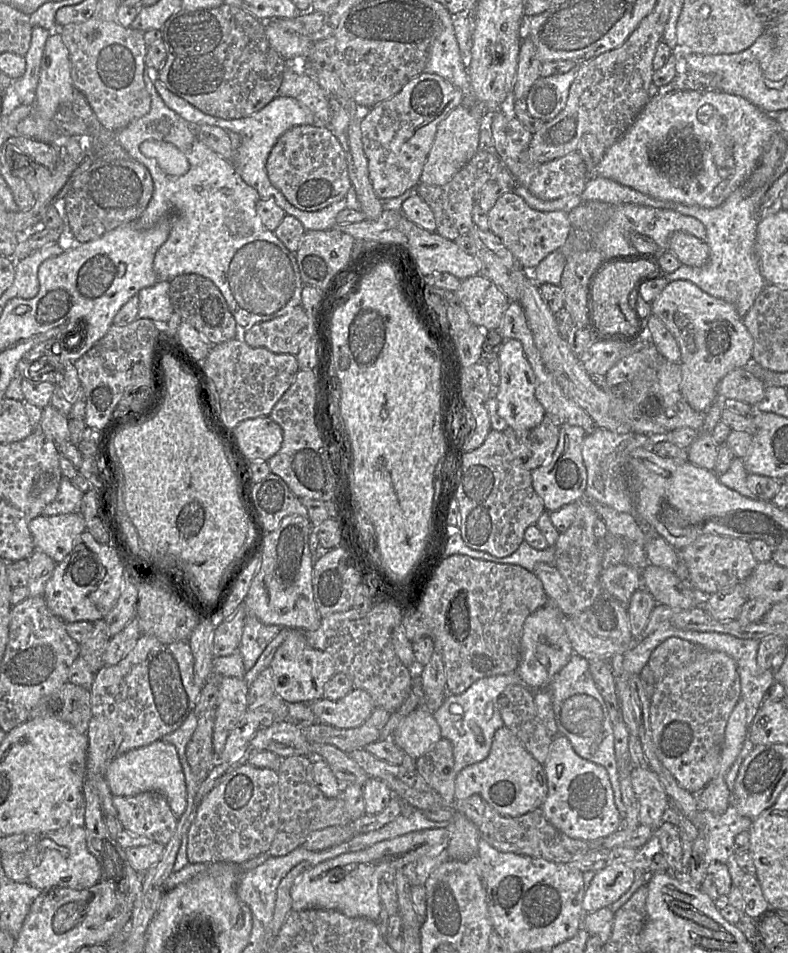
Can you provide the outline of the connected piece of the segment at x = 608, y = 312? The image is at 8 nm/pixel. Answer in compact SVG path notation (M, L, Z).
M635 256L626 259L611 258L593 274L589 285L589 301L592 318L603 333L630 334L635 330L635 310L629 305L629 295L639 284L647 280L660 267L657 256Z

